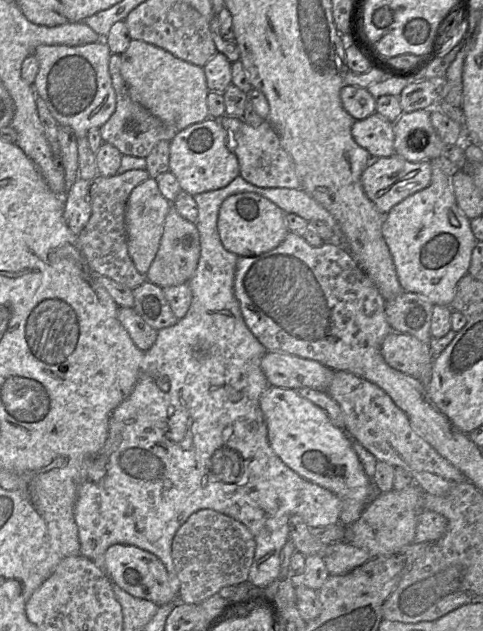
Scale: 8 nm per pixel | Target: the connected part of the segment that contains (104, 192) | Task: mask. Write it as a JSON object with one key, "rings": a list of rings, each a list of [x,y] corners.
{"rings":[[[129,170],[111,177],[97,175],[90,186],[91,216],[78,235],[80,250],[93,273],[130,289],[136,288],[147,279],[137,271],[128,253],[125,211],[132,190],[148,178],[146,170]]]}

